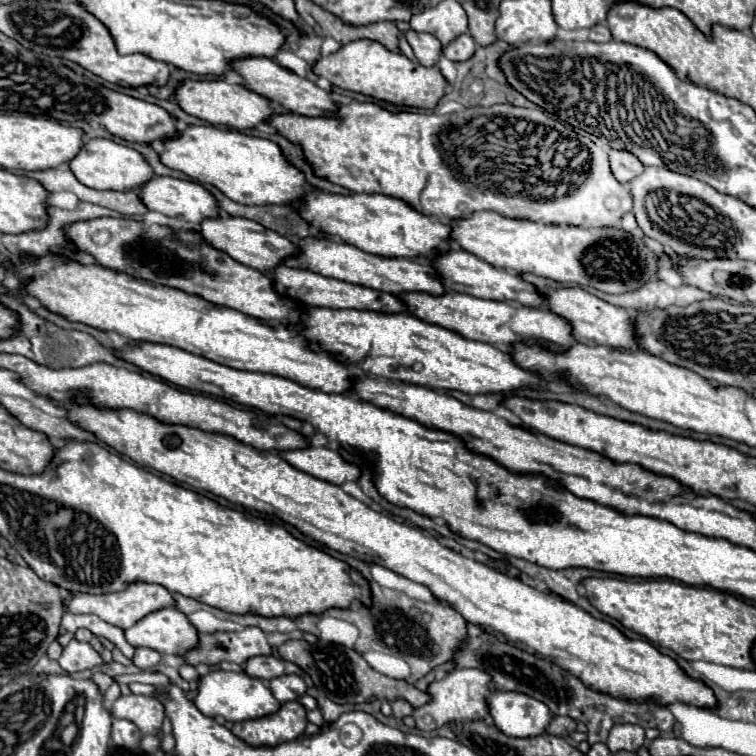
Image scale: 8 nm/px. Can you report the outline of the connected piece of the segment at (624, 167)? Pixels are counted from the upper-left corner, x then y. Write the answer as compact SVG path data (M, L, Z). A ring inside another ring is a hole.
M610 150L610 170L614 174L614 178L620 184L630 184L630 180L634 180L634 176L642 174L642 164L640 160L630 154L630 152L622 152L622 150Z

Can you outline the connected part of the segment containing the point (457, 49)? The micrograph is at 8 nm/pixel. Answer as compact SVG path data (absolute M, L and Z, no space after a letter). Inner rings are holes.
M462 34L460 38L444 46L444 56L452 62L466 62L470 60L470 56L474 56L474 52L476 52L476 44L470 34Z

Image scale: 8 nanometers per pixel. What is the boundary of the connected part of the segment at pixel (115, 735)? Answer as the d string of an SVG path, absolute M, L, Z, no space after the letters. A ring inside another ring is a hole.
M114 718L112 722L112 742L118 748L130 748L136 750L142 740L142 732L130 722L130 720L118 720Z

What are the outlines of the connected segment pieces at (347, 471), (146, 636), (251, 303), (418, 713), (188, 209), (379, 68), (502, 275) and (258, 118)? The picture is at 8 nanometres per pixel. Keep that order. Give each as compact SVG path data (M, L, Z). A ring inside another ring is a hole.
M306 448L282 452L282 458L292 466L296 466L298 470L336 486L342 486L348 480L358 480L362 474L358 464L346 462L336 450L330 448Z
M176 608L156 610L124 632L128 632L130 646L152 648L160 654L180 656L182 652L190 652L190 648L198 648L196 626Z
M98 218L70 224L66 232L70 232L70 240L78 244L80 252L92 254L94 260L106 268L138 276L154 284L178 288L194 296L202 296L212 304L222 304L226 308L246 312L248 316L254 316L258 320L280 320L284 324L298 322L298 306L290 300L282 300L272 290L272 282L266 274L232 260L228 254L212 246L208 246L206 258L206 254L202 254L200 250L200 242L204 240L192 230L172 230L170 226L160 226L152 230L144 222L132 218ZM100 232L108 232L106 242L98 240Z
M458 668L458 670L450 672L444 680L434 682L428 688L428 692L432 696L432 702L414 710L416 726L420 730L434 730L434 724L444 726L454 720L456 722L480 720L490 714L490 708L486 708L486 696L490 696L490 692L492 692L490 676L486 676L486 672L478 672L478 668Z
M154 176L150 184L138 188L138 196L142 196L142 204L146 204L148 210L184 218L192 224L214 218L218 210L218 202L202 184L170 176Z
M356 40L346 46L340 46L338 52L318 58L312 70L314 74L326 76L334 86L342 90L358 92L374 100L390 102L396 106L420 108L420 110L432 110L442 98L446 88L446 80L436 66L424 68L422 64L408 60L404 54L386 50L382 44L374 40Z
M450 248L450 252L446 252L446 256L438 256L438 260L428 260L428 262L434 264L434 268L438 268L438 272L442 272L442 280L446 280L448 292L462 292L462 294L470 294L476 298L500 300L500 302L520 302L520 304L532 306L532 308L546 306L544 298L536 292L536 288L532 284L524 282L516 274L510 274L508 270L494 268L494 266L478 260L474 254L464 252L460 248L456 248L456 250Z
M218 78L218 80L184 80L182 84L178 84L174 88L174 98L186 114L196 116L208 124L214 124L214 126L224 124L234 130L246 130L256 124L264 124L268 120L268 116L274 112L268 106L266 98L246 90L240 84L228 84L222 78Z

